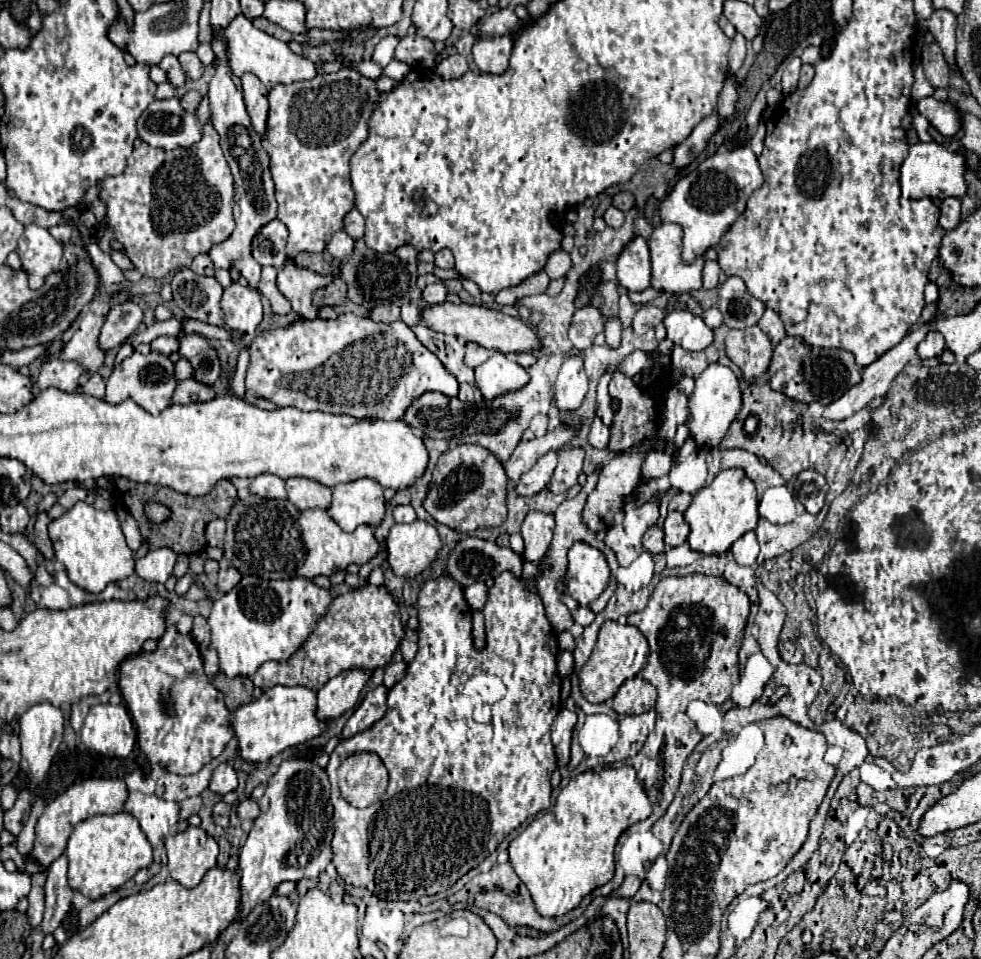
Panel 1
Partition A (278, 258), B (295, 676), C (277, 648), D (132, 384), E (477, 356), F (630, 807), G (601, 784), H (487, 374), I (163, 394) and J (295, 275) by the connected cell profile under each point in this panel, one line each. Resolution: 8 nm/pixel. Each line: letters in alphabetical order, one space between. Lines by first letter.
A
B
C
D I
E
F G
H
J

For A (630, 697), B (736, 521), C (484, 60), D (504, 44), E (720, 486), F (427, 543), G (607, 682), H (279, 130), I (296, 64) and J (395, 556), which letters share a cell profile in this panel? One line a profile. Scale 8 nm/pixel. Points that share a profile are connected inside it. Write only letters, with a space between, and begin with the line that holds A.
A
B E
C D
F J
G
H
I

